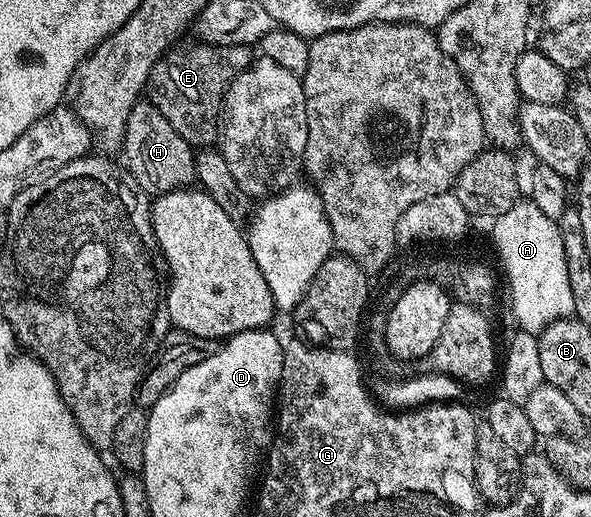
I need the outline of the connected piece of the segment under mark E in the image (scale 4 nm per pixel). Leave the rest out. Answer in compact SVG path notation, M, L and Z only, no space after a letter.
M196 43L193 49L173 48L164 54L160 60L154 63L154 67L148 76L146 86L147 100L165 119L186 139L188 144L193 147L204 147L209 144L208 141L217 136L218 133L218 114L222 109L222 98L231 84L233 78L237 77L244 69L248 68L254 60L254 53L247 45L206 45Z

